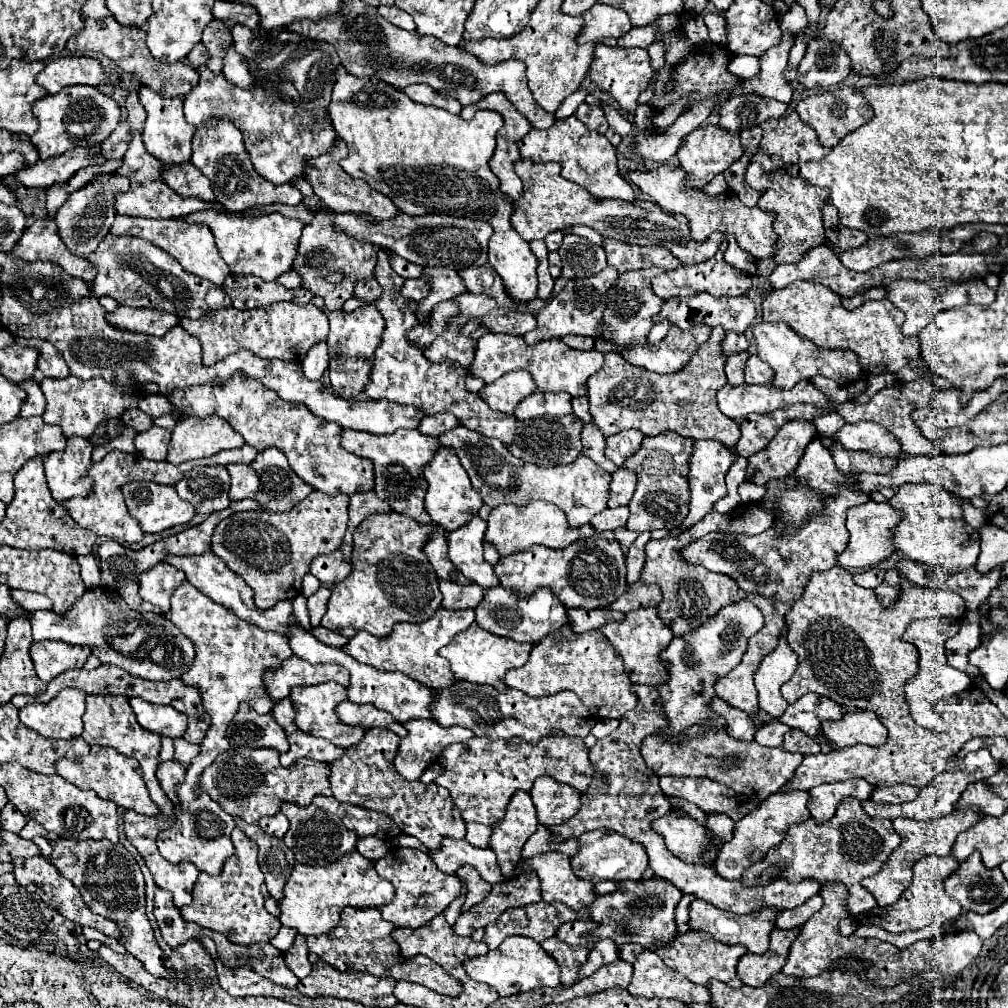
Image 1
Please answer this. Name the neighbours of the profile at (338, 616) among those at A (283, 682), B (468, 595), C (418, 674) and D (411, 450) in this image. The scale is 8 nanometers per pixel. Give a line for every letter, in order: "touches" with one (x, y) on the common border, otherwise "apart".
A: apart
B: touches (441, 593)
C: touches (393, 626)
D: touches (410, 517)

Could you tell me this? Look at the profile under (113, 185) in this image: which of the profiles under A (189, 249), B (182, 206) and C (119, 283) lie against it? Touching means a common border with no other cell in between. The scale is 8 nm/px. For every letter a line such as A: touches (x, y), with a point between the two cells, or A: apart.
A: touches (112, 223)
B: touches (120, 192)
C: touches (97, 246)

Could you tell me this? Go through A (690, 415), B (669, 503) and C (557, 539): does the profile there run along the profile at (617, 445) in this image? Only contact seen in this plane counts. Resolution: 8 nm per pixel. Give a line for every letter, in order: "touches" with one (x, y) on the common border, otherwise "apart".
A: touches (628, 429)
B: touches (633, 452)
C: apart

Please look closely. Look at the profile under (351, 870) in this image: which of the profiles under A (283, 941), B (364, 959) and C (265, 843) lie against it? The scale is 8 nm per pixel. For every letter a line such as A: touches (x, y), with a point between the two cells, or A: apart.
A: touches (290, 927)
B: touches (339, 917)
C: touches (285, 882)

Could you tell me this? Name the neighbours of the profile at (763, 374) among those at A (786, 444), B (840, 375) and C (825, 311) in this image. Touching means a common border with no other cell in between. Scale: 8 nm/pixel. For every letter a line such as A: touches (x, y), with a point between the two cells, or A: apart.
A: apart
B: touches (769, 365)
C: apart

